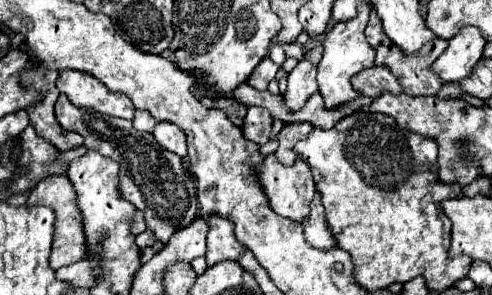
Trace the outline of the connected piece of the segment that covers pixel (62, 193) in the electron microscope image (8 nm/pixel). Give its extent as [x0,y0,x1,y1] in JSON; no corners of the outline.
[27,174,89,270]

